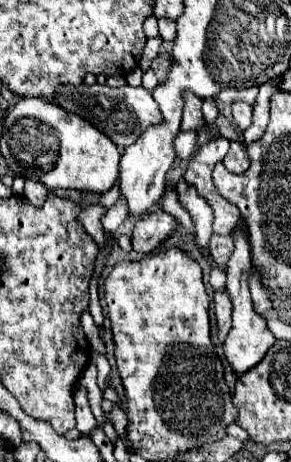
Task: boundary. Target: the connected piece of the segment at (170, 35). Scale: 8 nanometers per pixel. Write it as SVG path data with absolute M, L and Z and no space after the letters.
M161 19L161 21L159 21L159 33L161 33L163 39L173 41L173 39L175 39L175 21L171 21L171 19Z

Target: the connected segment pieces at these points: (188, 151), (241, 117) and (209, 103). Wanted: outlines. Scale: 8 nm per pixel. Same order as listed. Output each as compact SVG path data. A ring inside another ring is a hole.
M179 133L177 135L177 141L175 141L175 149L177 149L177 155L181 159L189 159L195 151L197 151L197 133Z
M235 101L233 107L233 121L237 123L237 127L241 131L245 131L249 125L251 125L251 113L253 113L253 107L247 105L247 103L241 103L241 101Z
M205 99L203 101L203 115L205 115L205 121L207 123L213 123L219 115L219 109L217 109L217 103L213 99Z

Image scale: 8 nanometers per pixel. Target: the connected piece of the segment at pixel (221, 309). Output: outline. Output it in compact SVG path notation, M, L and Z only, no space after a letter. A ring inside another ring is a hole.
M225 289L215 291L215 319L217 319L217 337L219 341L225 341L231 329L231 301Z

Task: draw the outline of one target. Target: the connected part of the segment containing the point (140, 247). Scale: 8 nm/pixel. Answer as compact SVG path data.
M157 209L155 213L147 213L141 221L137 221L137 225L133 229L131 245L135 251L149 253L159 243L163 243L171 235L173 229L175 229L173 215L165 213L163 209Z

